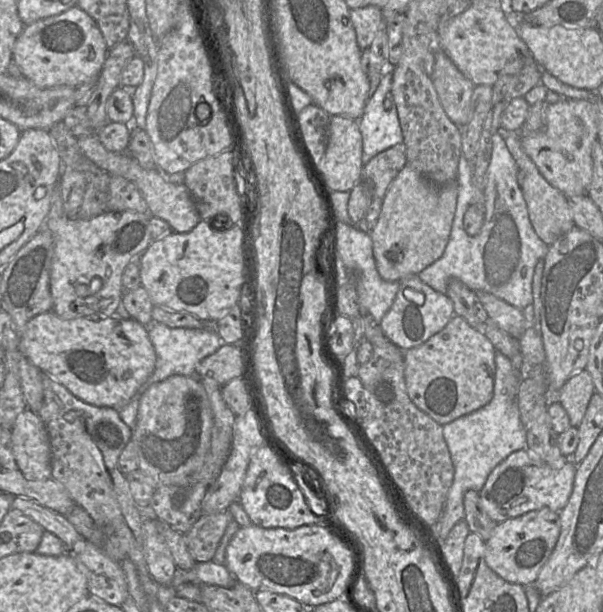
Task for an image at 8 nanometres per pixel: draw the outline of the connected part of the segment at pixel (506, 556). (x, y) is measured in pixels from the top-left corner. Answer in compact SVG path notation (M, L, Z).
M549 508L529 511L498 523L485 541L485 562L499 577L522 586L533 584L549 559L560 534L559 512Z

